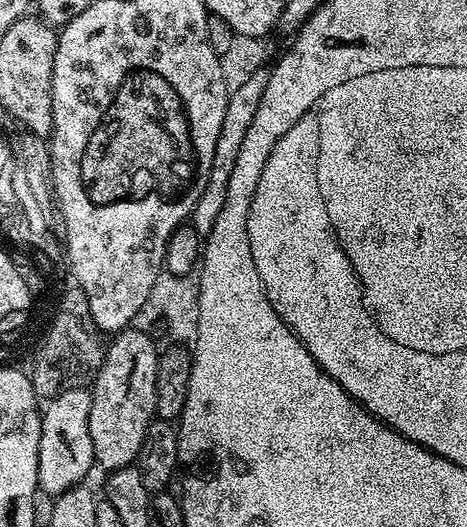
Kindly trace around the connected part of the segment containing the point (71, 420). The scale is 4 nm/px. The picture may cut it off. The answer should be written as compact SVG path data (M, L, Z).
M75 388L59 392L43 405L40 416L40 441L38 442L39 491L49 498L79 485L83 476L94 468L94 446L90 442L90 406L92 393L88 388Z

